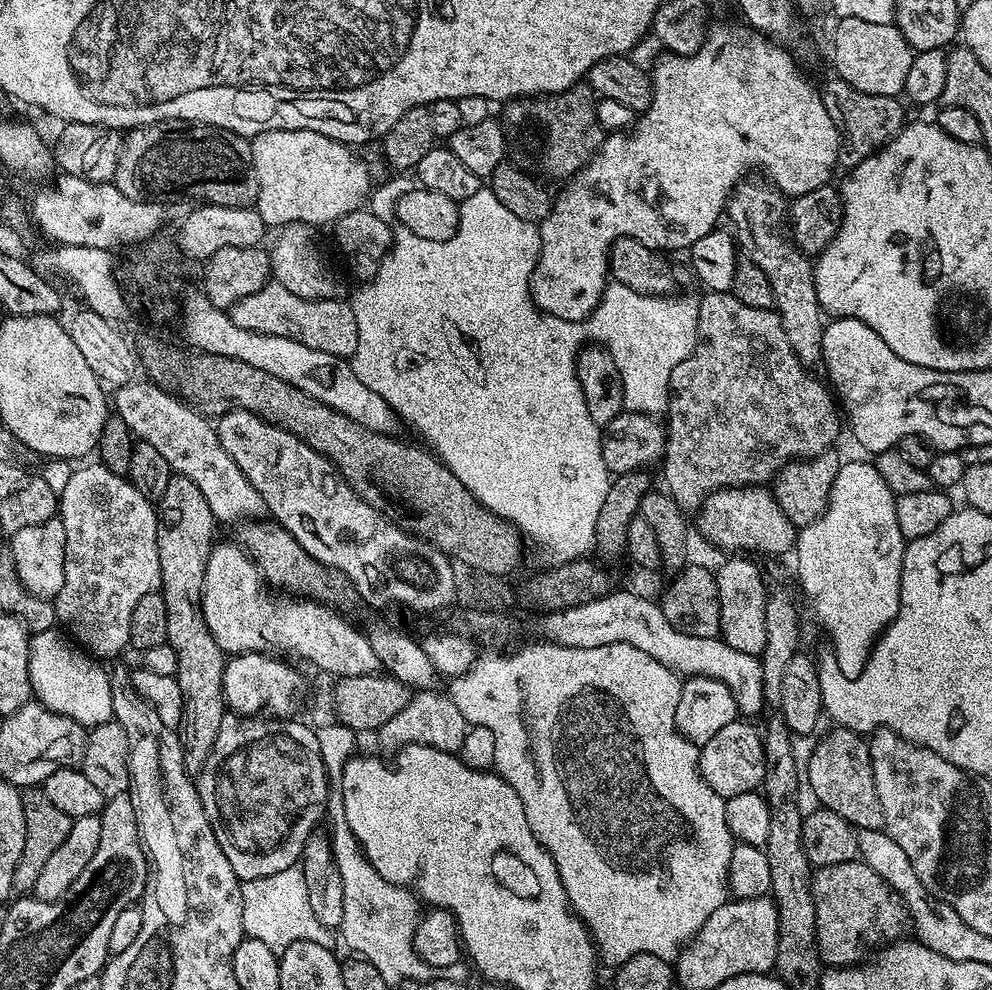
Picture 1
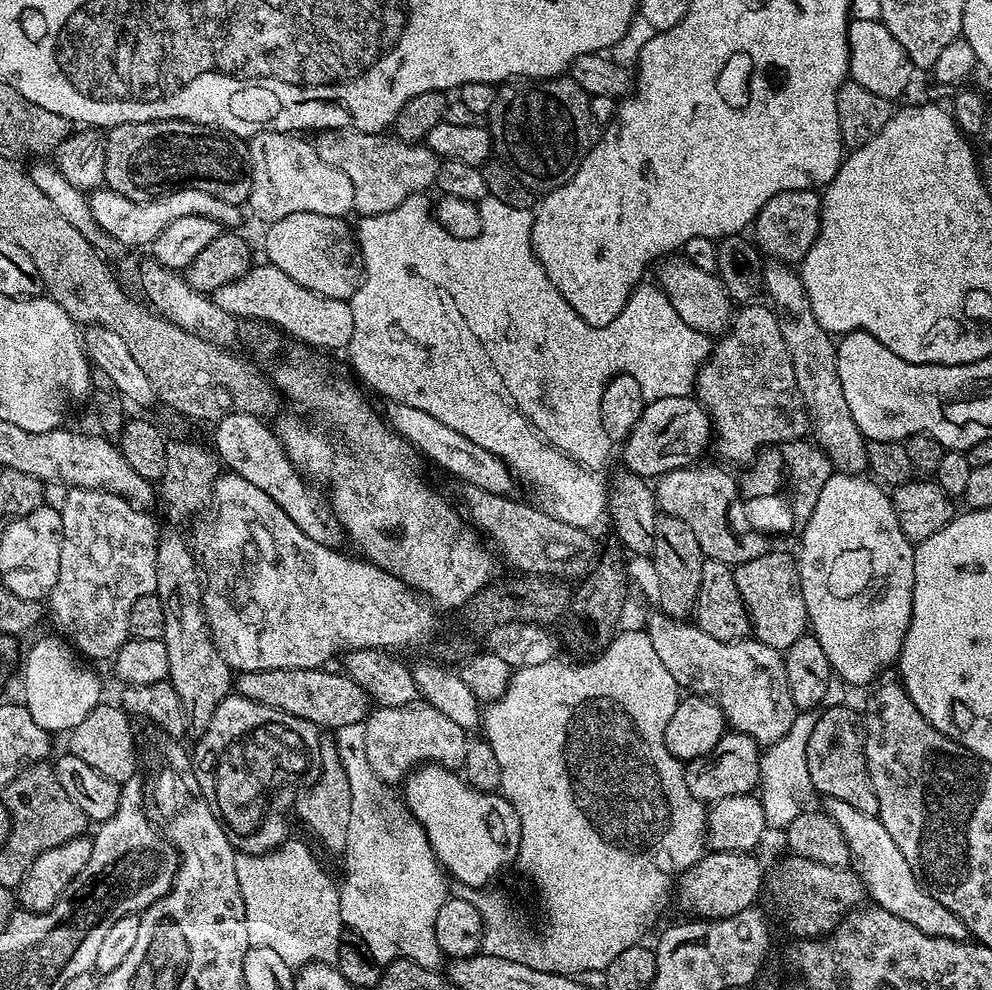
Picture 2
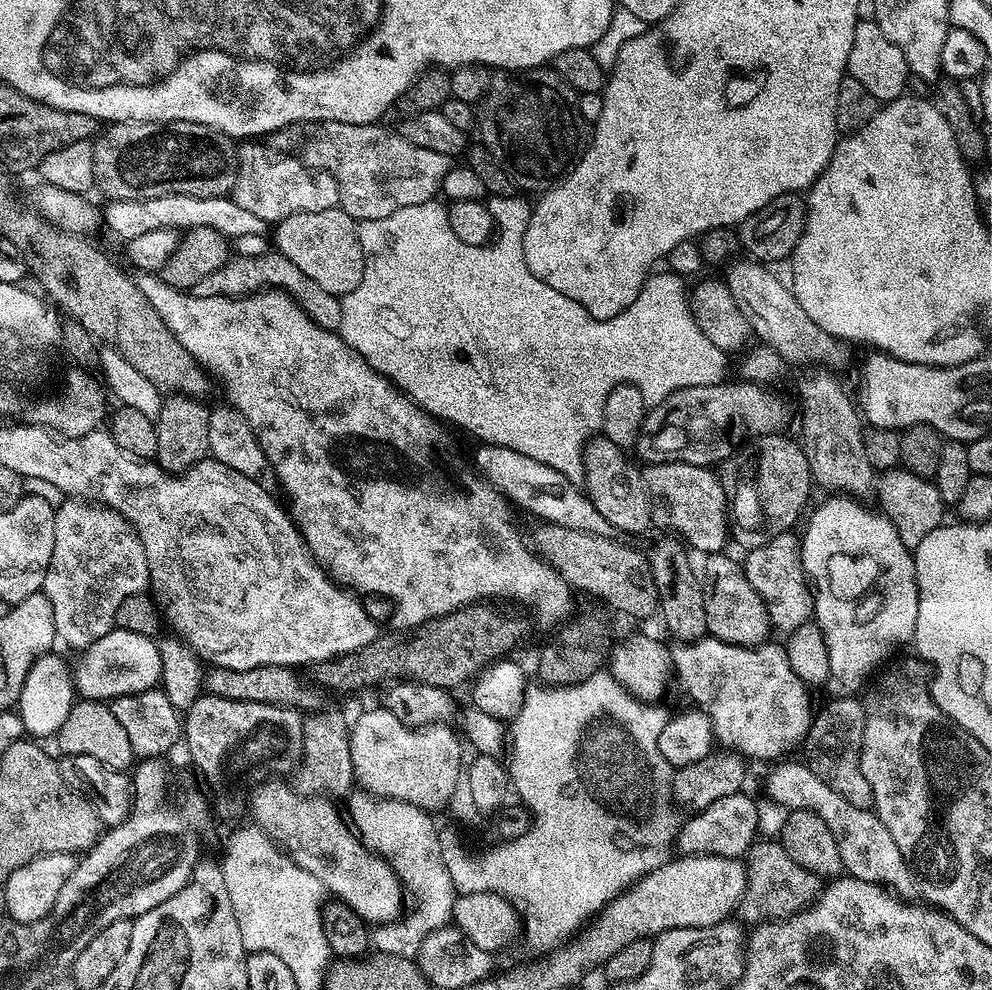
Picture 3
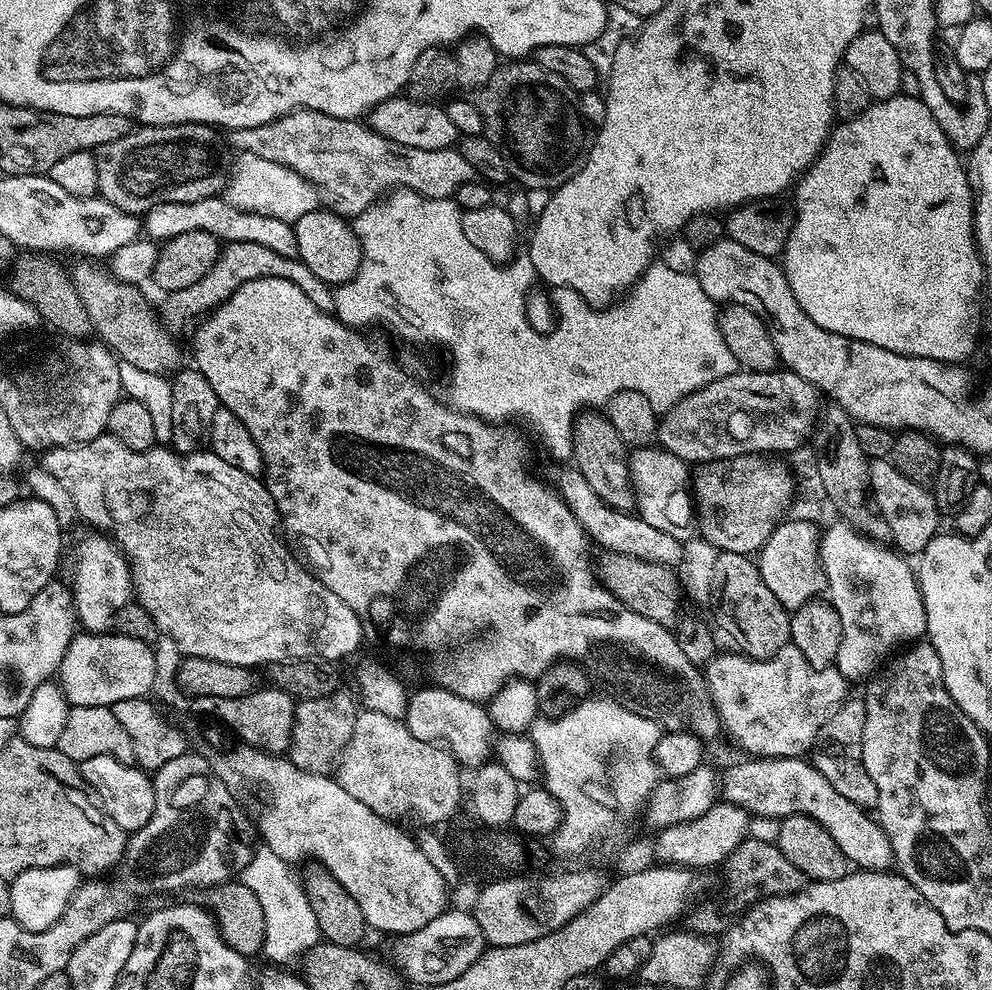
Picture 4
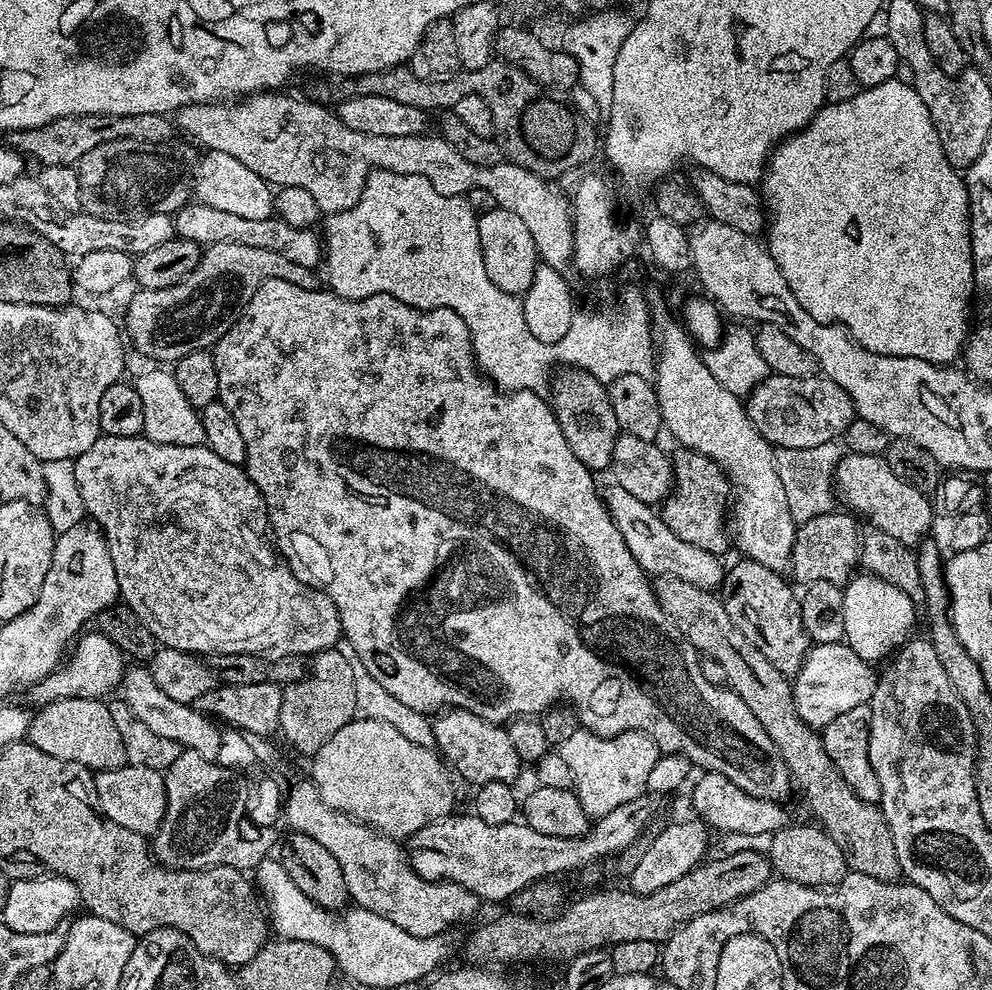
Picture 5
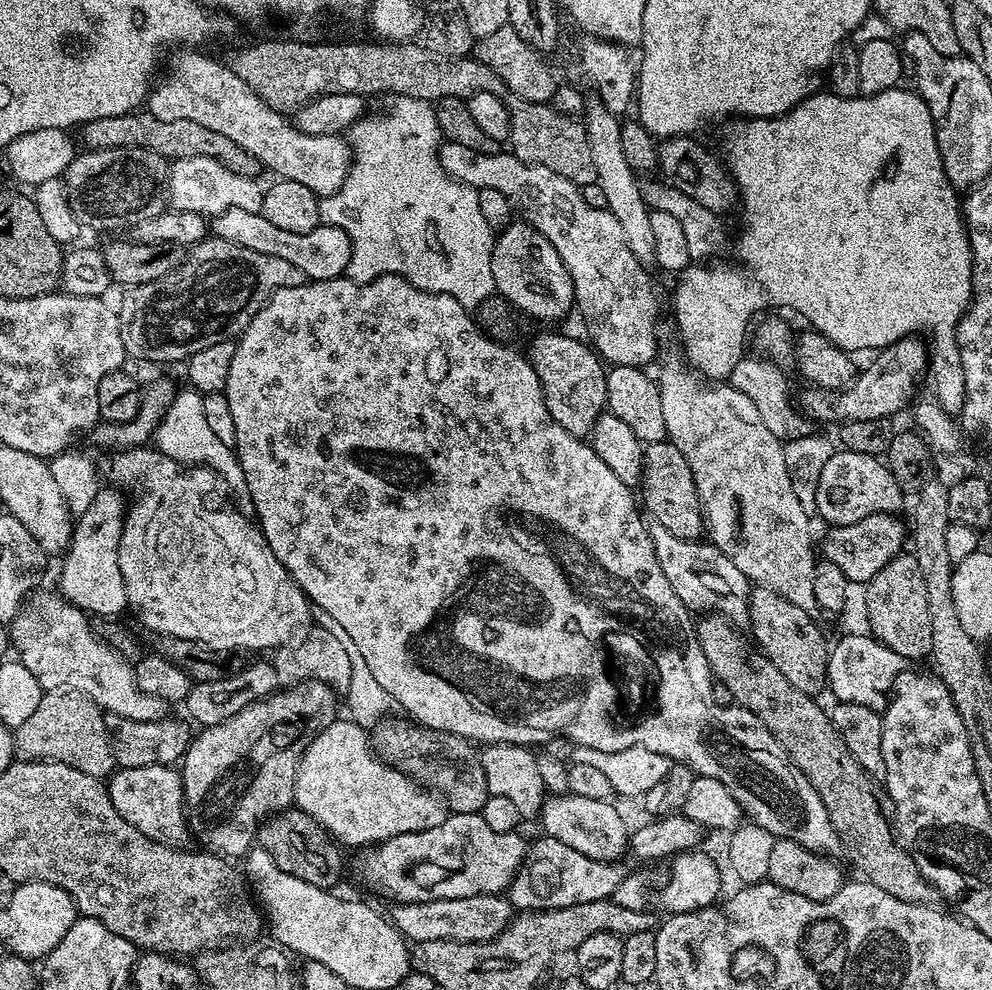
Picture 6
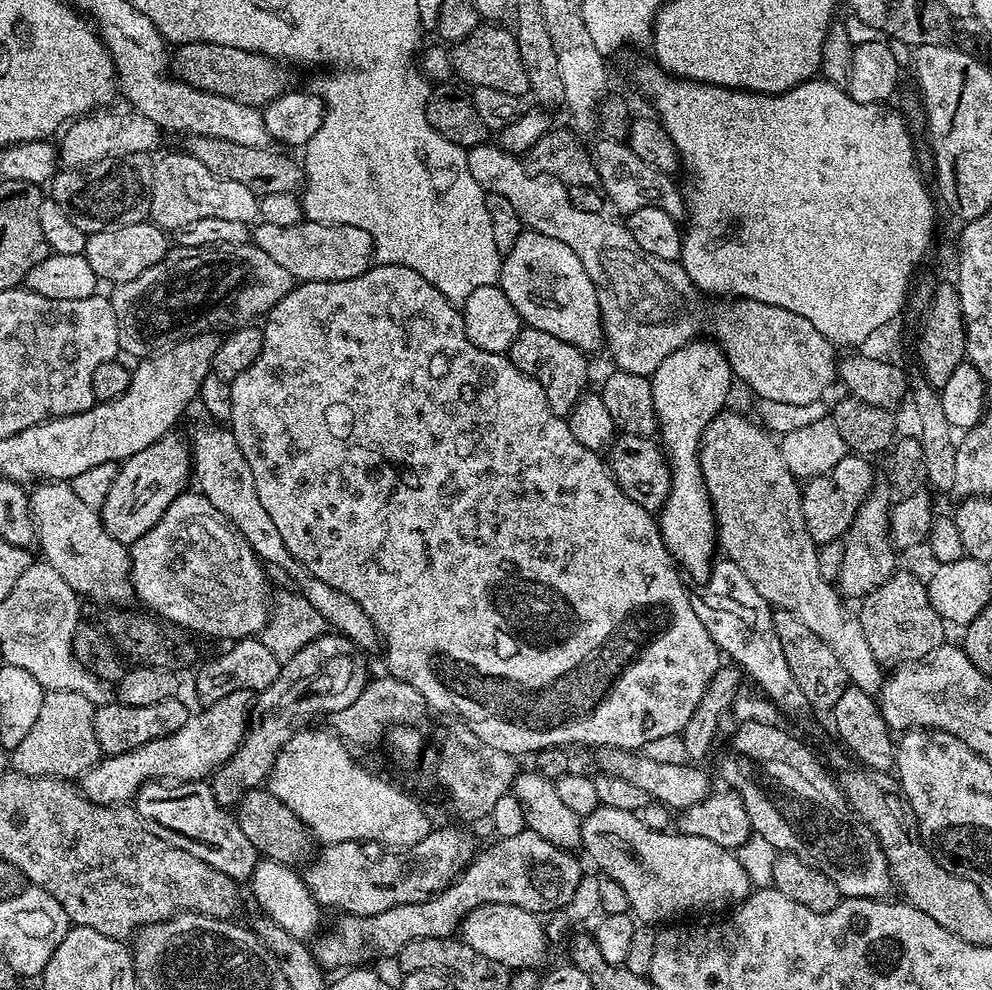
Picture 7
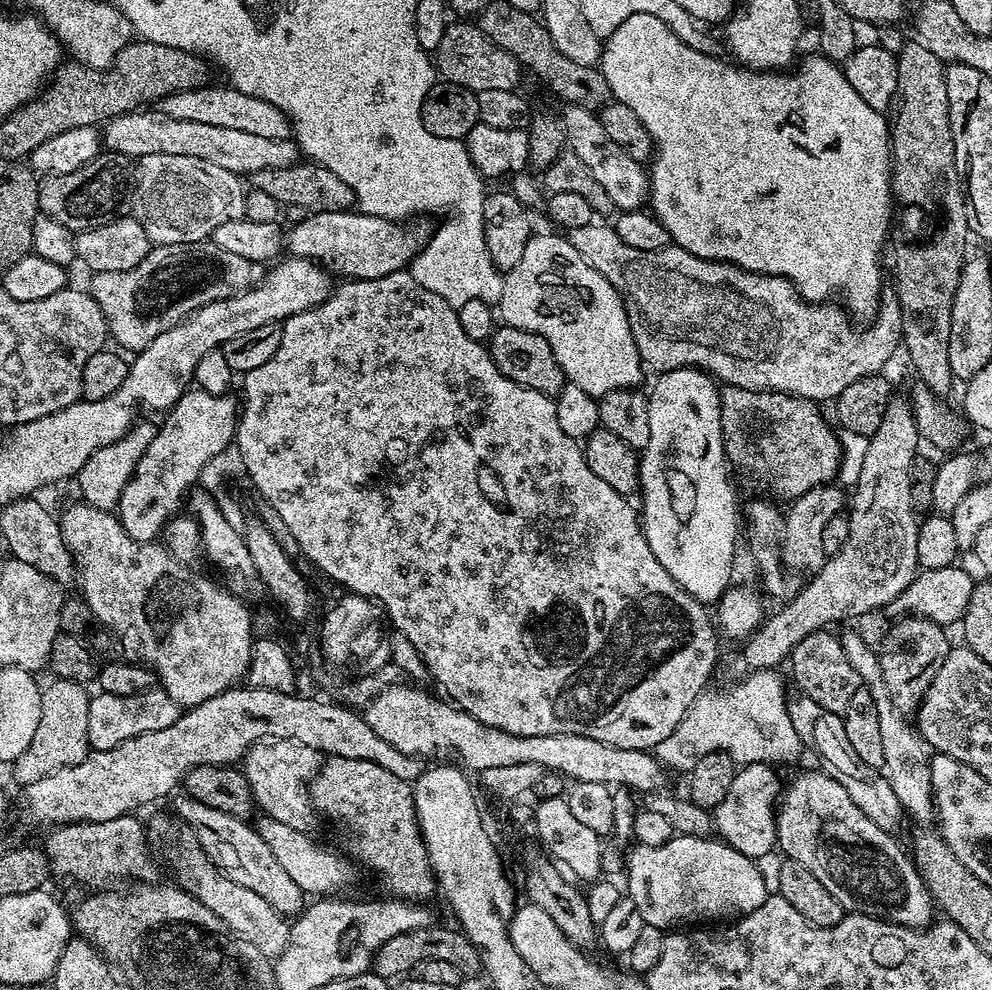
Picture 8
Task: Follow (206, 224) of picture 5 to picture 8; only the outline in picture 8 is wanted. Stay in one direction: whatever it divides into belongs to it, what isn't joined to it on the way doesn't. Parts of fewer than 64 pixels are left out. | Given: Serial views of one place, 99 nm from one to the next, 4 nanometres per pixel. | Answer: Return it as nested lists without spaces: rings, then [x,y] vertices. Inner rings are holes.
[[[359,210],[313,212],[286,232],[286,248],[297,260],[315,260],[329,273],[341,272],[348,280],[373,280],[403,272],[428,243],[427,219],[397,222],[371,216]]]

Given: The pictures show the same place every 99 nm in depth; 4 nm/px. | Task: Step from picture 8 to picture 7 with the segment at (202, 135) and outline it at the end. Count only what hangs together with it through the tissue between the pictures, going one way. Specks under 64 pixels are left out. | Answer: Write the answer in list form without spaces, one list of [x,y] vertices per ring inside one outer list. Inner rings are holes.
[[[100,110],[86,114],[65,127],[60,136],[62,140],[58,142],[58,158],[63,167],[79,168],[106,158],[119,159],[127,158],[132,153],[150,154],[154,152],[153,149],[159,144],[160,136],[162,137],[162,130],[156,123],[152,122],[150,118],[146,118],[145,115],[138,114],[135,110],[127,110],[128,112],[108,111],[112,110]]]

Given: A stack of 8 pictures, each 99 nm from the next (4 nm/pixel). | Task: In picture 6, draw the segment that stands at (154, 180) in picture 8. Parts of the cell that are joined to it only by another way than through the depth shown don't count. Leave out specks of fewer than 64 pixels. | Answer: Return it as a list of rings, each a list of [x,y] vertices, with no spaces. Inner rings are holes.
[[[182,158],[171,161],[168,169],[168,200],[177,212],[197,212],[205,218],[222,214],[231,208],[241,208],[247,212],[259,213],[265,189],[256,185],[251,176],[234,174],[234,170],[226,170],[222,162],[214,158]]]

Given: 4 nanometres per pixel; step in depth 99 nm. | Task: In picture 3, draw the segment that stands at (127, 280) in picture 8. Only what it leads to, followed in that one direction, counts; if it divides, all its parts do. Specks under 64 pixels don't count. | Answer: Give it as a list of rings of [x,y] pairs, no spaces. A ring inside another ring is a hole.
[[[279,250],[256,252],[253,256],[233,255],[221,268],[214,270],[210,278],[202,278],[194,292],[198,296],[251,296],[261,290],[283,290],[311,316],[315,324],[323,328],[339,329],[342,322],[340,297],[322,290],[313,278],[308,278]]]

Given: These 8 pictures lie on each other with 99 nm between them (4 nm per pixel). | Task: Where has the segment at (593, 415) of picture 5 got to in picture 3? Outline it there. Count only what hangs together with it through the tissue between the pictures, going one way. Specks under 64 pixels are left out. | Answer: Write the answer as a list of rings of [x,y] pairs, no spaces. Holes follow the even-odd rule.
[[[602,434],[593,436],[592,439],[584,445],[584,475],[582,477],[582,483],[584,483],[586,487],[588,487],[584,487],[586,489],[588,500],[593,503],[594,509],[598,510],[598,513],[602,514],[602,517],[604,517],[606,522],[609,523],[609,526],[612,530],[615,530],[616,532],[617,530],[620,532],[644,532],[652,524],[652,504],[654,508],[654,500],[653,497],[650,495],[648,489],[644,487],[643,475],[641,475],[639,471],[635,472],[635,470],[632,469],[630,465],[628,465],[628,460],[624,456],[627,456],[625,449],[619,448],[619,446],[616,445],[614,442],[610,442],[610,438],[606,438]]]

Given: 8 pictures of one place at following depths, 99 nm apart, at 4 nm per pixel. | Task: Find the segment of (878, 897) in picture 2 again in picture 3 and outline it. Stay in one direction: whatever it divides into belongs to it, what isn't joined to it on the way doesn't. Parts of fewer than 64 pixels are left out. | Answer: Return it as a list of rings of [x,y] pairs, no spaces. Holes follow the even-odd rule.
[[[788,762],[777,763],[773,767],[777,768],[768,776],[767,799],[773,800],[789,810],[801,808],[818,814],[818,818],[822,818],[822,822],[826,822],[826,826],[830,826],[830,834],[834,834],[834,842],[838,842],[838,854],[842,854],[844,872],[847,875],[858,878],[862,882],[874,882],[875,884],[891,886],[897,893],[908,894],[904,892],[914,888],[914,873],[902,858],[902,850],[898,850],[894,838],[890,838],[890,830],[886,830],[884,823],[876,817],[875,811],[850,806],[850,802],[846,802],[846,798],[842,798],[842,794],[838,794],[838,790],[834,790],[826,782],[822,782],[822,778],[818,778],[818,774],[814,774],[814,770],[810,770],[807,763],[784,763]]]

